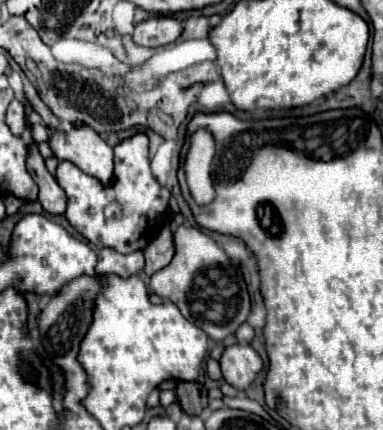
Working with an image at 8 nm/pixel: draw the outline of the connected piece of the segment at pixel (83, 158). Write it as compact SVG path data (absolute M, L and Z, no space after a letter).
M77 126L67 134L55 132L49 146L59 162L69 160L101 184L113 184L113 148L89 126Z

